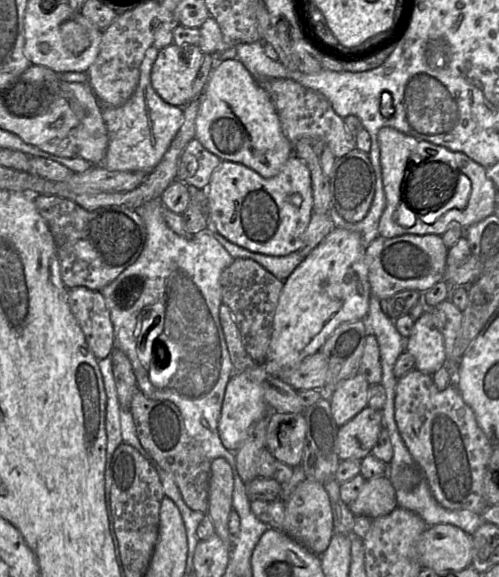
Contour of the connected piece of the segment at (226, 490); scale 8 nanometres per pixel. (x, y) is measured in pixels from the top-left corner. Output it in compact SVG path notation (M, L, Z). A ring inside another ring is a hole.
M224 458L214 459L211 462L207 516L212 520L215 533L229 550L232 548L228 521L232 511L233 488L234 480L230 465Z

